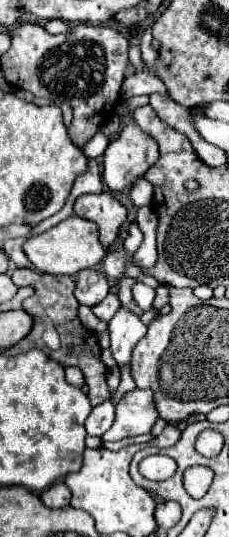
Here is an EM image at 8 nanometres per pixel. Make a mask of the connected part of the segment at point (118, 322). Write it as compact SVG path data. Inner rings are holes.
M119 309L115 313L115 317L109 321L109 333L111 333L111 353L113 359L117 361L117 367L123 369L125 365L131 363L131 353L137 345L137 341L145 335L147 327L143 325L143 321L127 311L127 309Z

